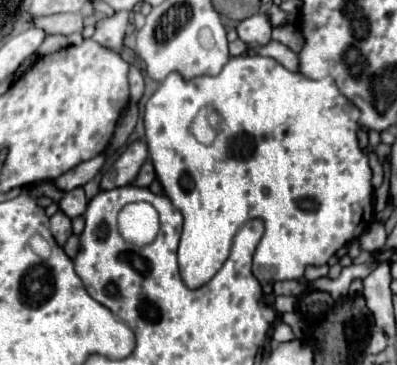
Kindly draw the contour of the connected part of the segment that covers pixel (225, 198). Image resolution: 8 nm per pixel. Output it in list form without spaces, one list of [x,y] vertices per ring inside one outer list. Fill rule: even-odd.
[[[235,56],[235,58],[229,58],[225,68],[217,76],[201,76],[201,78],[193,78],[189,82],[185,82],[179,74],[169,74],[161,82],[157,92],[145,104],[145,142],[149,146],[149,158],[151,158],[153,166],[155,166],[156,179],[161,182],[161,186],[163,186],[167,198],[173,202],[173,206],[183,214],[183,234],[181,234],[179,252],[177,252],[179,254],[179,272],[181,272],[183,282],[189,288],[199,288],[199,286],[207,284],[209,278],[213,278],[213,274],[229,258],[229,250],[231,250],[233,238],[237,234],[237,228],[241,224],[245,224],[247,220],[251,220],[251,218],[261,218],[265,222],[265,234],[263,234],[263,238],[261,238],[261,242],[259,242],[259,246],[255,250],[255,258],[253,258],[253,276],[259,282],[299,280],[299,278],[303,278],[307,266],[323,266],[323,264],[327,264],[327,260],[339,248],[343,248],[347,242],[359,238],[373,222],[371,168],[369,168],[367,154],[357,144],[359,116],[361,116],[361,112],[357,110],[357,106],[353,106],[353,102],[349,102],[339,92],[333,78],[327,76],[327,78],[321,78],[321,80],[311,80],[311,78],[305,78],[301,72],[291,72],[291,70],[283,68],[273,58]],[[205,106],[213,106],[221,114],[221,128],[217,132],[215,144],[211,144],[211,146],[203,146],[203,144],[195,142],[195,138],[189,132],[189,124],[191,124],[193,116],[197,114],[199,108],[205,108]]]

